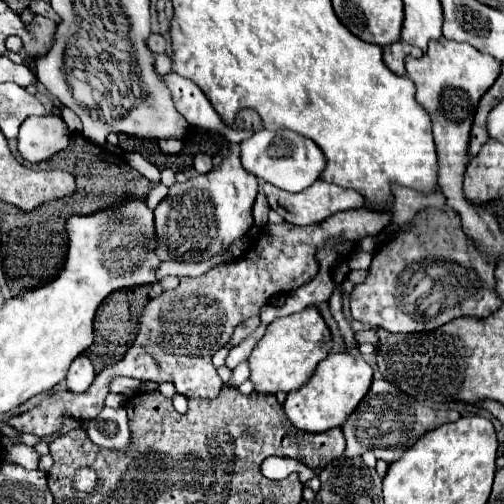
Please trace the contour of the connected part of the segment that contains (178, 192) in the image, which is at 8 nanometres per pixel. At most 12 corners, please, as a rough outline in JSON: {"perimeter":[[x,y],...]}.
{"perimeter":[[231,144],[155,208],[161,260],[199,262],[253,226]]}

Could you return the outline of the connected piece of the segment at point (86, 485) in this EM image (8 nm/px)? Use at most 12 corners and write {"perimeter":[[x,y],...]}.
{"perimeter":[[81,468],[75,476],[75,490],[93,494],[97,474]]}

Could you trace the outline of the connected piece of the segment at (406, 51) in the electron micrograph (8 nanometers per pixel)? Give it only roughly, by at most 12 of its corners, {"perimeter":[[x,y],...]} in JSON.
{"perimeter":[[403,40],[383,48],[383,62],[403,76],[405,56],[423,52]]}

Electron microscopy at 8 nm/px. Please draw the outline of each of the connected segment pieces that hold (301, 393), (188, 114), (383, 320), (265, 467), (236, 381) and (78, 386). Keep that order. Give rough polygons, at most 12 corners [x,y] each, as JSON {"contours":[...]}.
{"contours":[[[331,354],[283,404],[301,432],[339,428],[367,394],[371,366]],[[175,72],[163,76],[177,112],[191,124],[217,130],[229,142],[253,132],[227,128],[209,100]],[[453,208],[421,210],[351,292],[359,322],[405,334],[487,318],[495,258]],[[270,456],[261,473],[270,480],[283,480],[293,472],[303,482],[303,498],[313,500],[315,492],[307,480],[319,474],[298,460]],[[243,360],[229,382],[231,388],[237,388],[243,380],[249,378],[249,362]],[[85,354],[73,360],[65,380],[71,392],[85,392],[95,378]]]}

